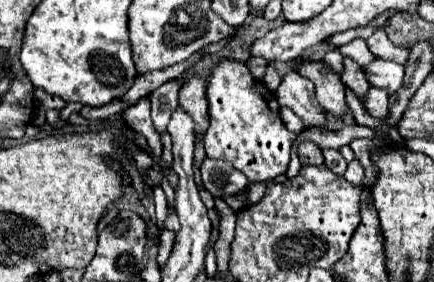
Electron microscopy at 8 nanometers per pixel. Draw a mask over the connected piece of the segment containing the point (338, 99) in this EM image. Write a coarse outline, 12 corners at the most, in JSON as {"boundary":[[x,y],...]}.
{"boundary":[[323,62],[297,72],[315,84],[317,102],[335,118],[349,112],[345,84]]}

